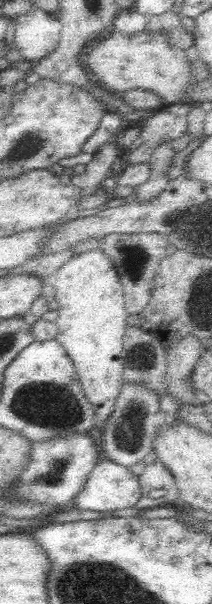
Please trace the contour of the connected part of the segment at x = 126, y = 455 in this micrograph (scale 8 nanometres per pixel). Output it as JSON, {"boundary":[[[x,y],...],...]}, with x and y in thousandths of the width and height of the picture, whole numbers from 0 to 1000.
{"boundary":[[[585,631],[575,634],[538,679],[481,705],[486,747],[476,757],[594,775],[675,763],[722,743],[731,727],[792,699],[755,675],[750,657],[726,646],[660,636],[660,632]]]}

